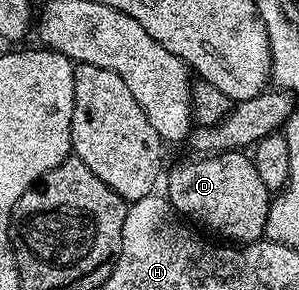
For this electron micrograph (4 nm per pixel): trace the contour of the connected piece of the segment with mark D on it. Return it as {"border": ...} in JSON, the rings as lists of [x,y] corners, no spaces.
{"border":[[[231,151],[198,155],[193,159],[195,161],[180,162],[171,171],[170,178],[169,173],[165,178],[164,193],[174,210],[195,226],[203,225],[198,227],[211,229],[215,233],[213,236],[223,242],[263,240],[272,193],[268,187],[264,187],[251,158],[245,152]]]}

